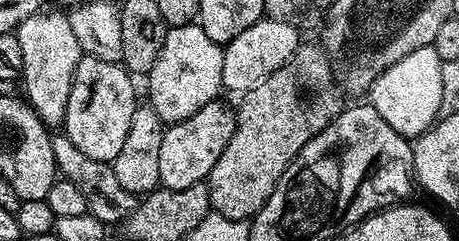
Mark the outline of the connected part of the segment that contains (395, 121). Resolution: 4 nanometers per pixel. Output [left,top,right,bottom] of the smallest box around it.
[369,45,443,139]

